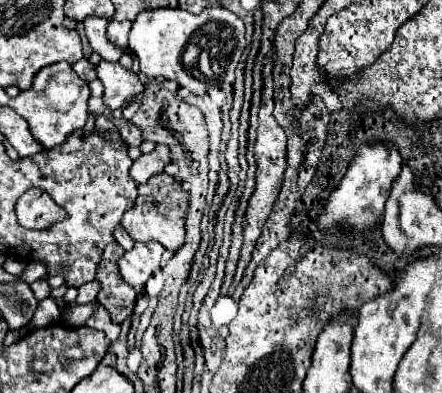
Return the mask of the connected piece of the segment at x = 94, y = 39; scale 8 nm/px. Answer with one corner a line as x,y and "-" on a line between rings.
87,16
87,20
83,20
85,24
85,34
87,34
87,40
91,44
91,48
103,58
103,60
109,60
109,62
117,62
123,52
129,52
129,50
119,50
117,46
113,46
109,40
107,40
107,20
105,18
95,18
95,16

